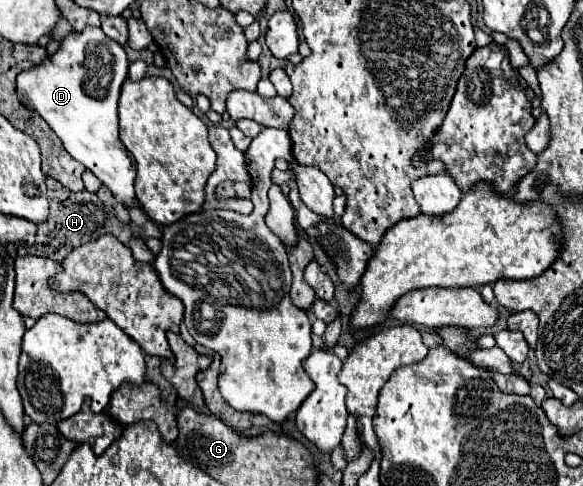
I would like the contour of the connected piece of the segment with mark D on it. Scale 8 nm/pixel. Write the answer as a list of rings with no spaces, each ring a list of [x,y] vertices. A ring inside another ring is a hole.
[[[99,27],[95,29],[83,29],[83,33],[71,33],[71,37],[65,37],[59,43],[59,51],[49,55],[39,67],[25,69],[17,75],[17,93],[23,99],[23,105],[37,111],[49,127],[57,133],[57,137],[63,141],[63,147],[67,153],[83,163],[99,181],[109,187],[115,193],[115,199],[125,205],[135,205],[135,159],[125,149],[125,145],[119,139],[119,125],[117,125],[117,103],[119,103],[119,91],[123,81],[127,79],[127,67],[129,59],[125,49],[109,39]]]

